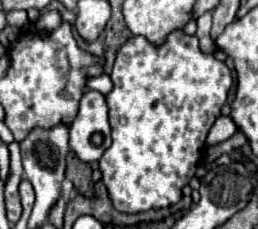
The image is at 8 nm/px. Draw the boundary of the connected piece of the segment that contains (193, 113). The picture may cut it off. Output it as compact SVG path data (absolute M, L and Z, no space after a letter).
M180 29L168 35L162 45L152 45L144 37L128 39L116 55L112 67L112 93L106 95L112 125L112 147L100 159L102 181L110 201L122 213L140 213L148 209L170 207L180 201L182 187L194 177L194 171L206 151L206 133L210 131L232 87L232 73L226 63L206 55L198 47L198 37L188 37Z

